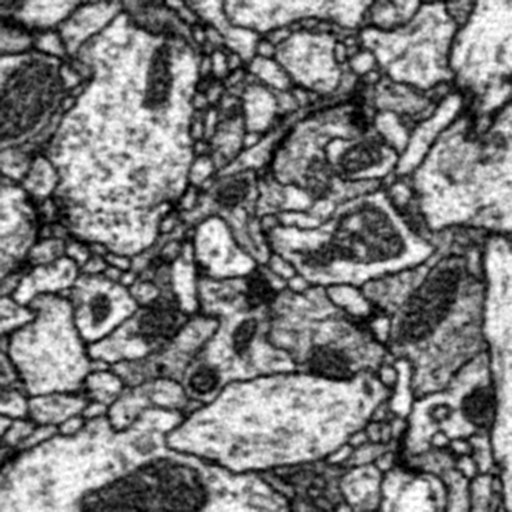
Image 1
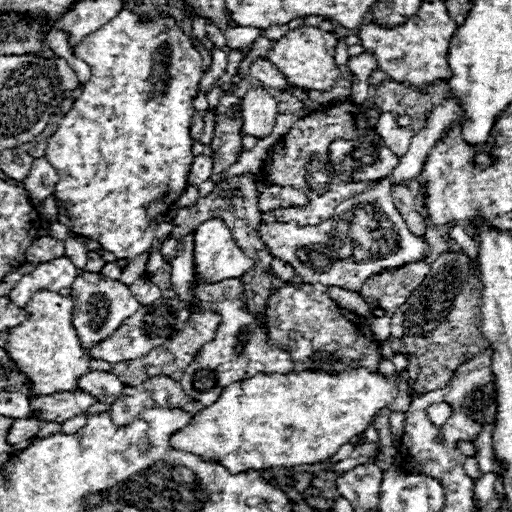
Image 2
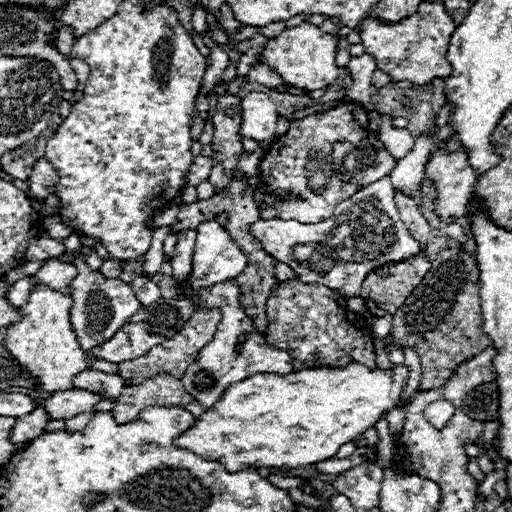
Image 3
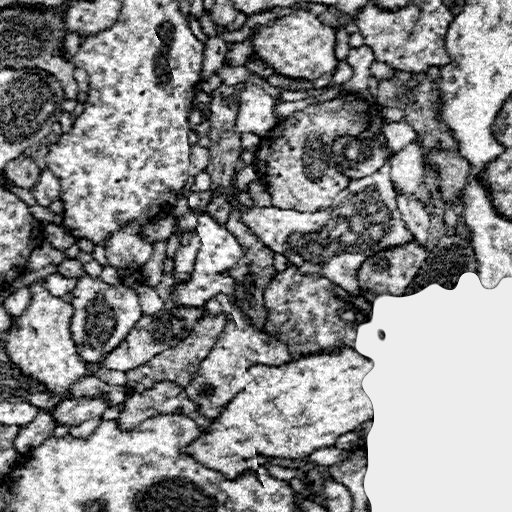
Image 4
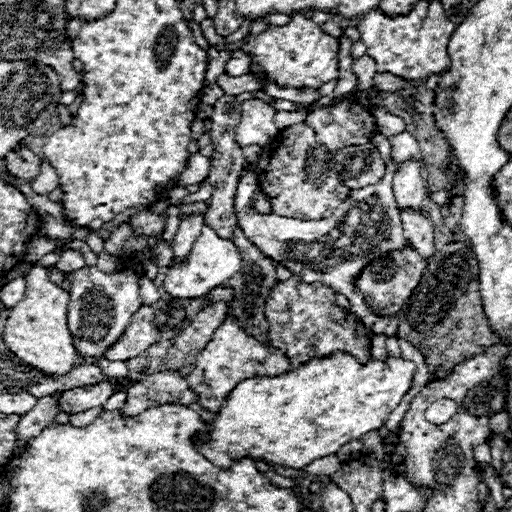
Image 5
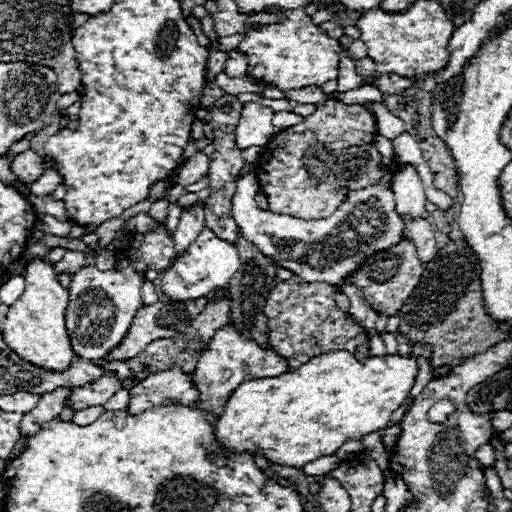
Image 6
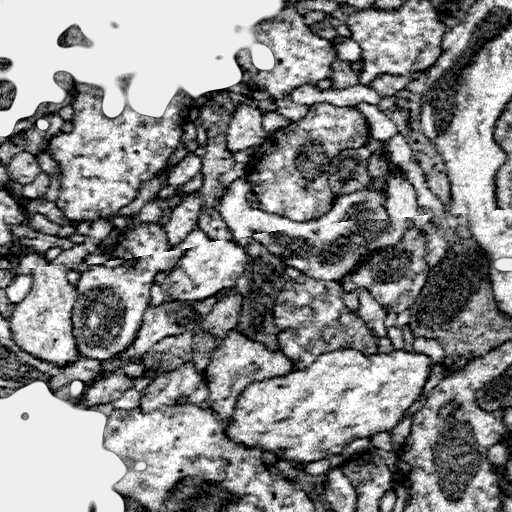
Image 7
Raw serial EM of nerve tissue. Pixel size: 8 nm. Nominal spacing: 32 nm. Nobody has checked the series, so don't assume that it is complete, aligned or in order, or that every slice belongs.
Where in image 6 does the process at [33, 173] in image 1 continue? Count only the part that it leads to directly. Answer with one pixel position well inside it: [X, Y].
[47, 184]

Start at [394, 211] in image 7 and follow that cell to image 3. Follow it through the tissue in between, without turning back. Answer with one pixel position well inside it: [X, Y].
[408, 174]

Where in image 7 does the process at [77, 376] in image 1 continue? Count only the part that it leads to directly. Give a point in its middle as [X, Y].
[42, 326]

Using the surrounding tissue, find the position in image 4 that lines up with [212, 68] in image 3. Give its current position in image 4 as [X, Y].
[210, 59]

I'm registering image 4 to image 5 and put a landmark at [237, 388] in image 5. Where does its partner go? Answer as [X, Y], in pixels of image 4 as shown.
[239, 397]

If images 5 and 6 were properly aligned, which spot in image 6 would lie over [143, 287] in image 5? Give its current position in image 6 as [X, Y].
[143, 287]

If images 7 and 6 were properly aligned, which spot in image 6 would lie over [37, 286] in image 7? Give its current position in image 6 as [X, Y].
[29, 287]

